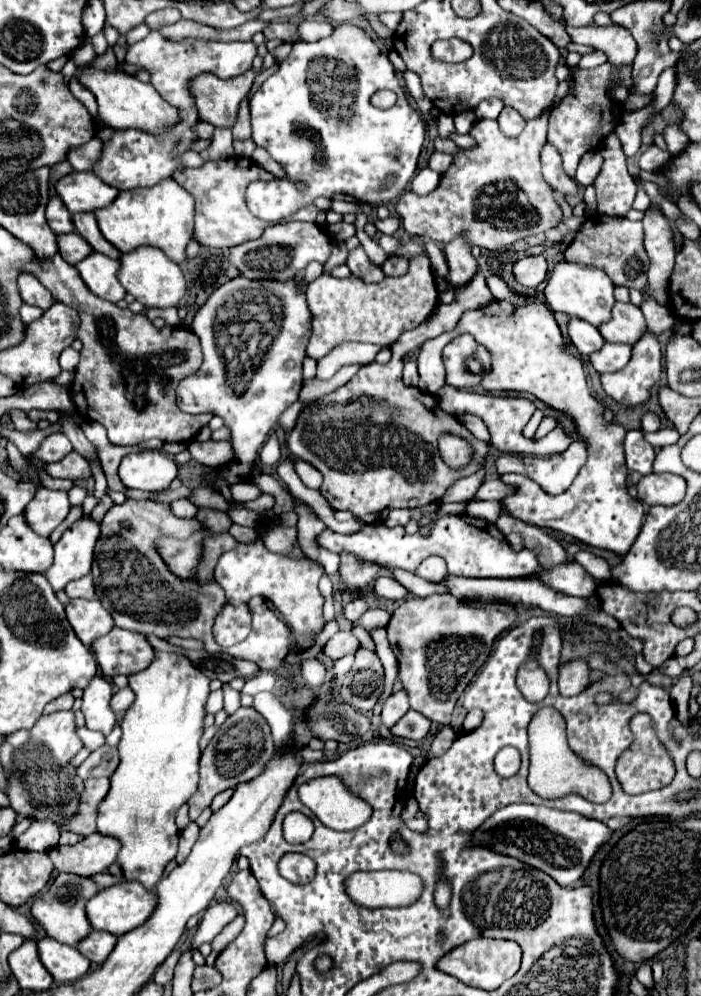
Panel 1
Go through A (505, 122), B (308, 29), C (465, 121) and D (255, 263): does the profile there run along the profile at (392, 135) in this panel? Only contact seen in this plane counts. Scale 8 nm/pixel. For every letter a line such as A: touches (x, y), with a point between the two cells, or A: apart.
A: apart
B: touches (318, 39)
C: apart
D: touches (279, 221)

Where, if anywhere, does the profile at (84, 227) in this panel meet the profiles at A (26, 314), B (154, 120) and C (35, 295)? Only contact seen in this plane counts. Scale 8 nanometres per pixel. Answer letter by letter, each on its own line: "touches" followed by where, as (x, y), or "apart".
A: apart
B: apart
C: apart

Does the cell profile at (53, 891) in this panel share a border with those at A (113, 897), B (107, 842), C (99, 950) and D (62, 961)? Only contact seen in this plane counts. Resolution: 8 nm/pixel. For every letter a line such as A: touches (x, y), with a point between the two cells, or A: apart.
A: touches (86, 912)
B: touches (76, 874)
C: touches (83, 937)
D: touches (58, 940)

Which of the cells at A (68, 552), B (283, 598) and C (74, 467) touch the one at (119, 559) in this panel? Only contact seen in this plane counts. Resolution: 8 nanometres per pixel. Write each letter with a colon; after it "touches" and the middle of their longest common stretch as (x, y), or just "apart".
A: touches (94, 548)
B: touches (224, 593)
C: apart

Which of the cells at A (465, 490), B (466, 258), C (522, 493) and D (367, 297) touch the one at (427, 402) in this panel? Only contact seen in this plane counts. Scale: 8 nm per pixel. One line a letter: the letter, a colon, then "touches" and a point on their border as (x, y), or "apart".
A: touches (454, 482)
B: touches (468, 280)
C: touches (455, 325)
D: touches (416, 326)

